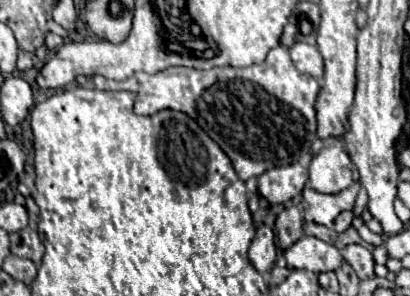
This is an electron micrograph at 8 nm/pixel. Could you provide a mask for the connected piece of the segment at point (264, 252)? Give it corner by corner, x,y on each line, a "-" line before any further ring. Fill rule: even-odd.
260,225
256,229
256,237
248,249
248,257
256,271
260,273
272,271
274,259
276,259
276,245
274,245
274,233
270,227

